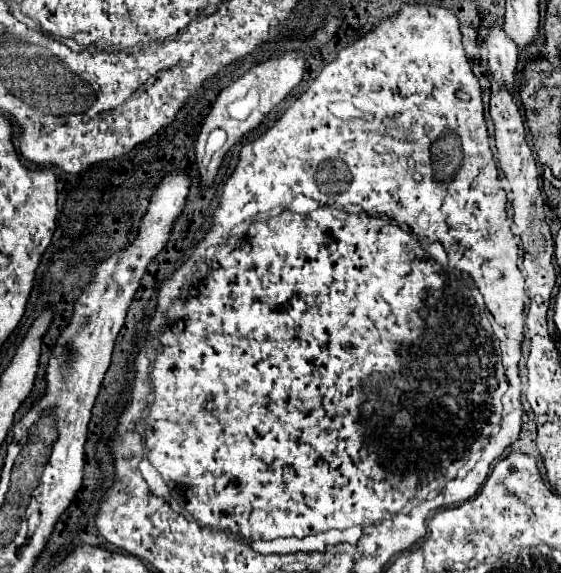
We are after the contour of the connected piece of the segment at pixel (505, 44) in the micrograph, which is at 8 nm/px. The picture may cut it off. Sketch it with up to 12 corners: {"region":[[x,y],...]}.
{"region":[[501,23],[487,35],[489,67],[507,83],[517,75],[517,47]]}

